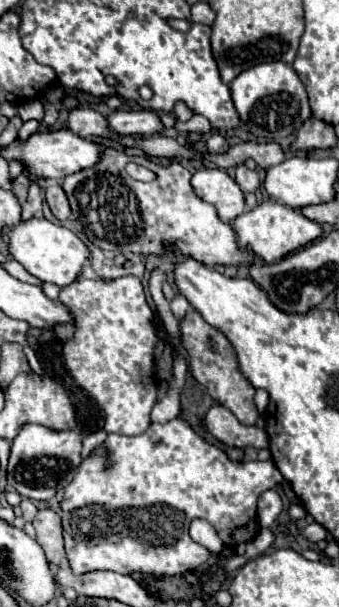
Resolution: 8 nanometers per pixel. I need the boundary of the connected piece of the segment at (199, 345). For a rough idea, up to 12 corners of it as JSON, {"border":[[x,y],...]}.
{"border":[[195,309],[179,323],[189,371],[241,425],[255,387],[227,337]]}

